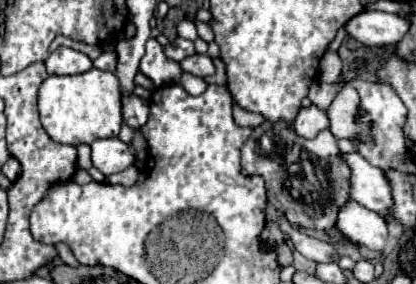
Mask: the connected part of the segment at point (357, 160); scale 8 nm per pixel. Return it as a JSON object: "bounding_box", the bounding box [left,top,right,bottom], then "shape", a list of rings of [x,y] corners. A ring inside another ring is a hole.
{"bounding_box":[341,153,391,213],"shape":[[[341,153],[341,159],[351,169],[349,179],[349,193],[353,201],[359,201],[363,207],[381,213],[391,205],[391,189],[387,189],[387,179],[383,171],[369,165],[359,157],[359,153]]]}

